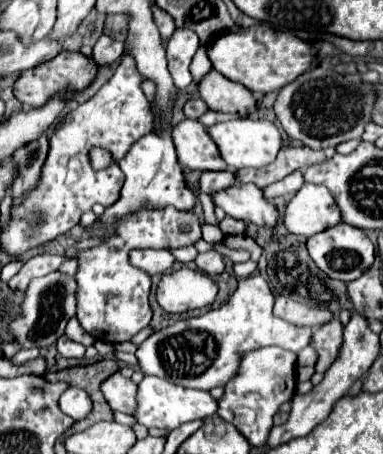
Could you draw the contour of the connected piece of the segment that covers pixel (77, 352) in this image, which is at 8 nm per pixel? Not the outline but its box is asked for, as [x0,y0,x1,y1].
[57,336,85,358]

